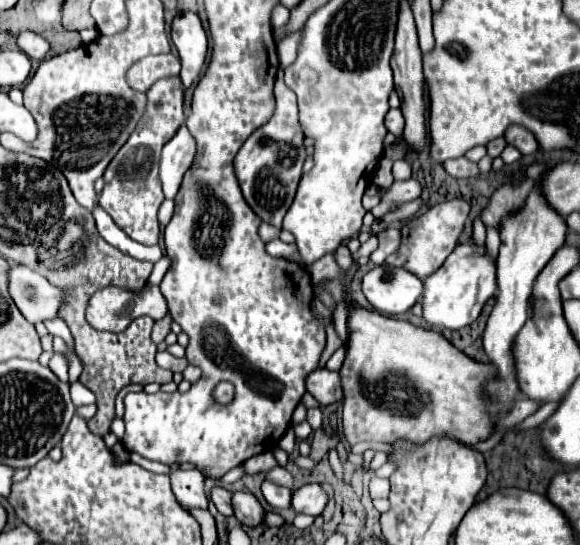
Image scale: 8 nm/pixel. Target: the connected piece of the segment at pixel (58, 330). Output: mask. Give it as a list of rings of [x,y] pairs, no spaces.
[[[55,319],[55,321],[47,321],[45,327],[49,329],[51,335],[59,335],[59,337],[67,343],[67,347],[73,349],[73,337],[71,337],[71,333],[69,333],[69,327],[67,327],[63,321],[59,321],[59,319]]]

